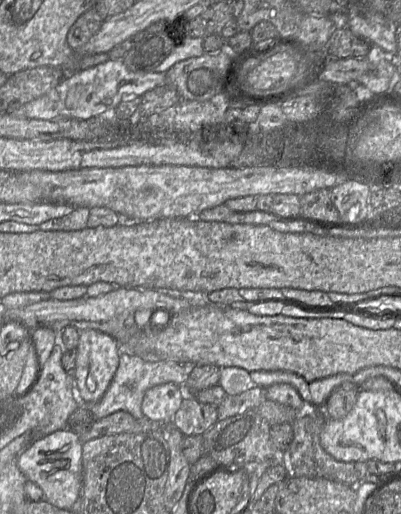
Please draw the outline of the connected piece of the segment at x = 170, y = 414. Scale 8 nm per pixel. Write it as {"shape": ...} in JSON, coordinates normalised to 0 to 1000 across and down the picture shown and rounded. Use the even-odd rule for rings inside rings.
{"shape":[[[414,745],[367,759],[354,780],[354,802],[379,823],[426,825],[454,780],[466,774],[456,751]]]}

